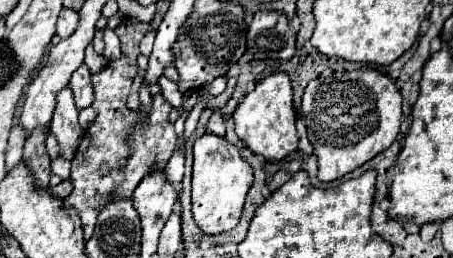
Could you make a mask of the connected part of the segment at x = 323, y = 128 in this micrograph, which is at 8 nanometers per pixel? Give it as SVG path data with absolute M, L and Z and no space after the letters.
M371 67L333 73L331 77L313 79L307 85L301 115L319 159L319 179L335 181L395 141L401 125L401 93L387 75Z

